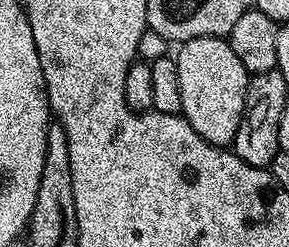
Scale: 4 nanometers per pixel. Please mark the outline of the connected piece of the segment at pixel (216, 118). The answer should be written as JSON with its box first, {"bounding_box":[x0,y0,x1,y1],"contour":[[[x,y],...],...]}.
{"bounding_box":[177,37,251,147],"contour":[[[225,37],[193,38],[181,43],[177,50],[182,117],[204,136],[204,140],[208,140],[208,144],[229,147],[240,128],[251,75],[246,73],[244,64],[240,64]]]}

